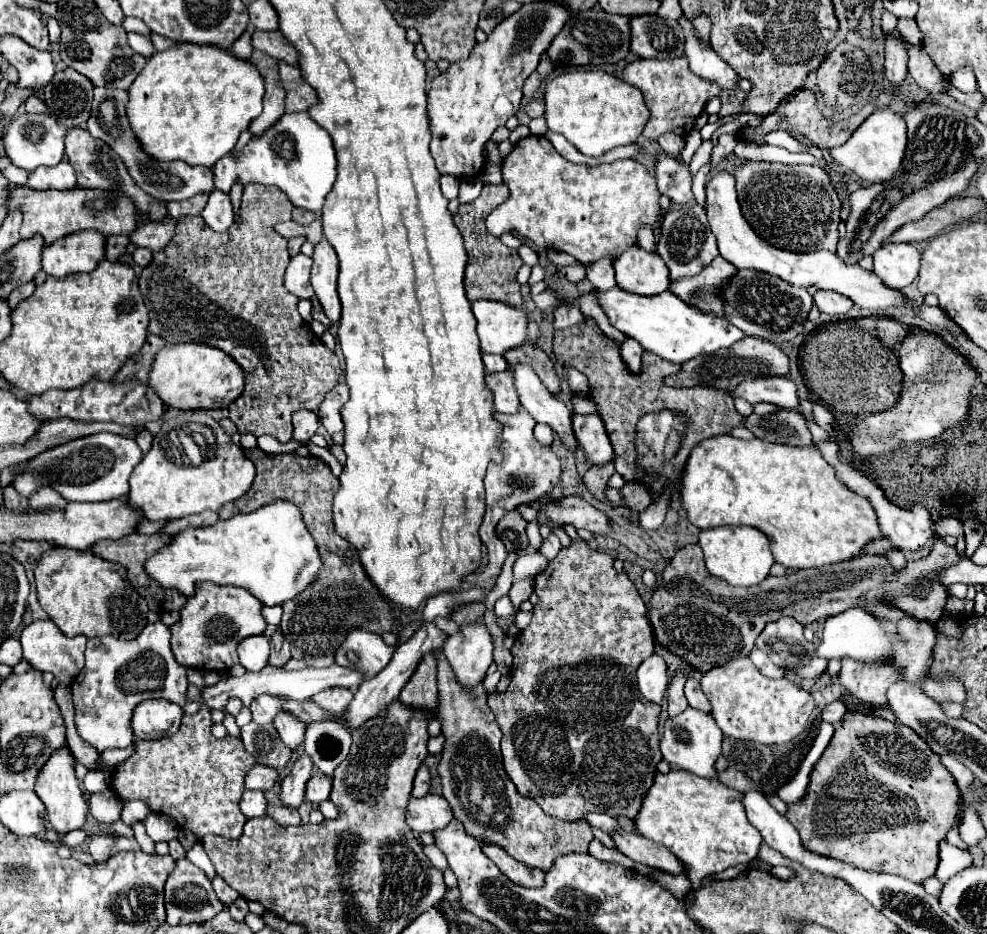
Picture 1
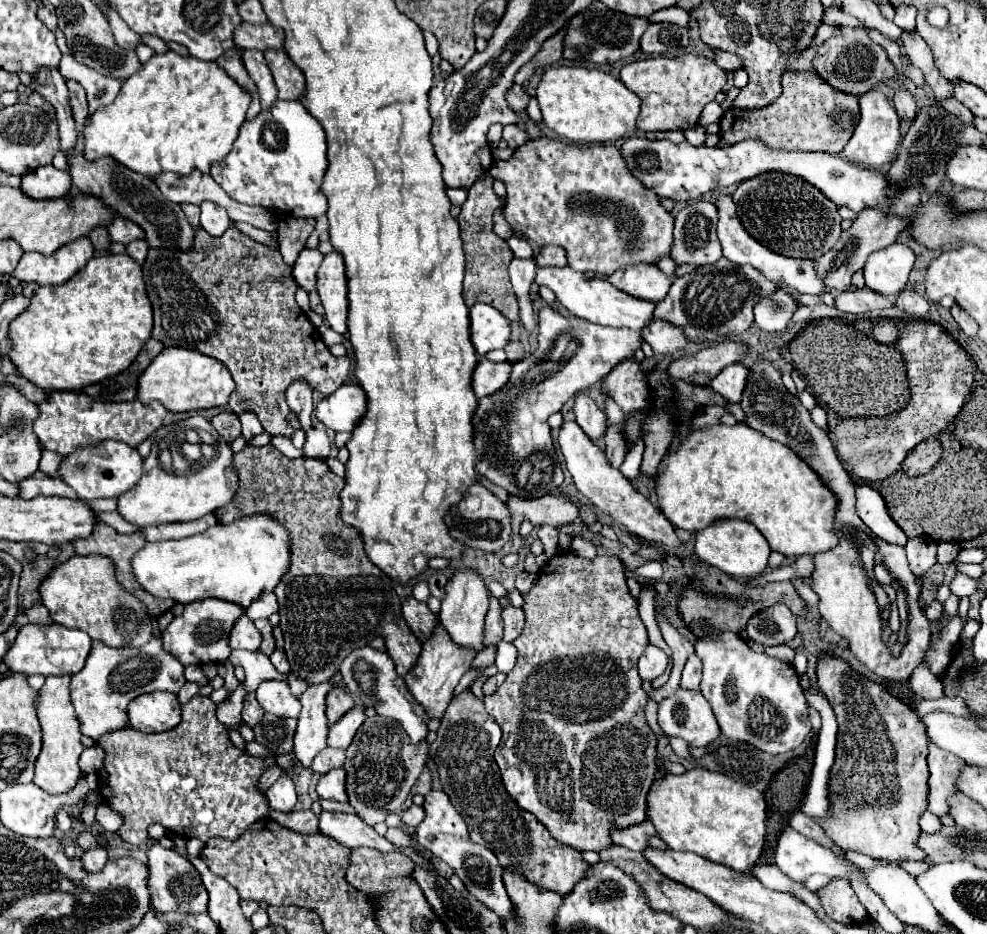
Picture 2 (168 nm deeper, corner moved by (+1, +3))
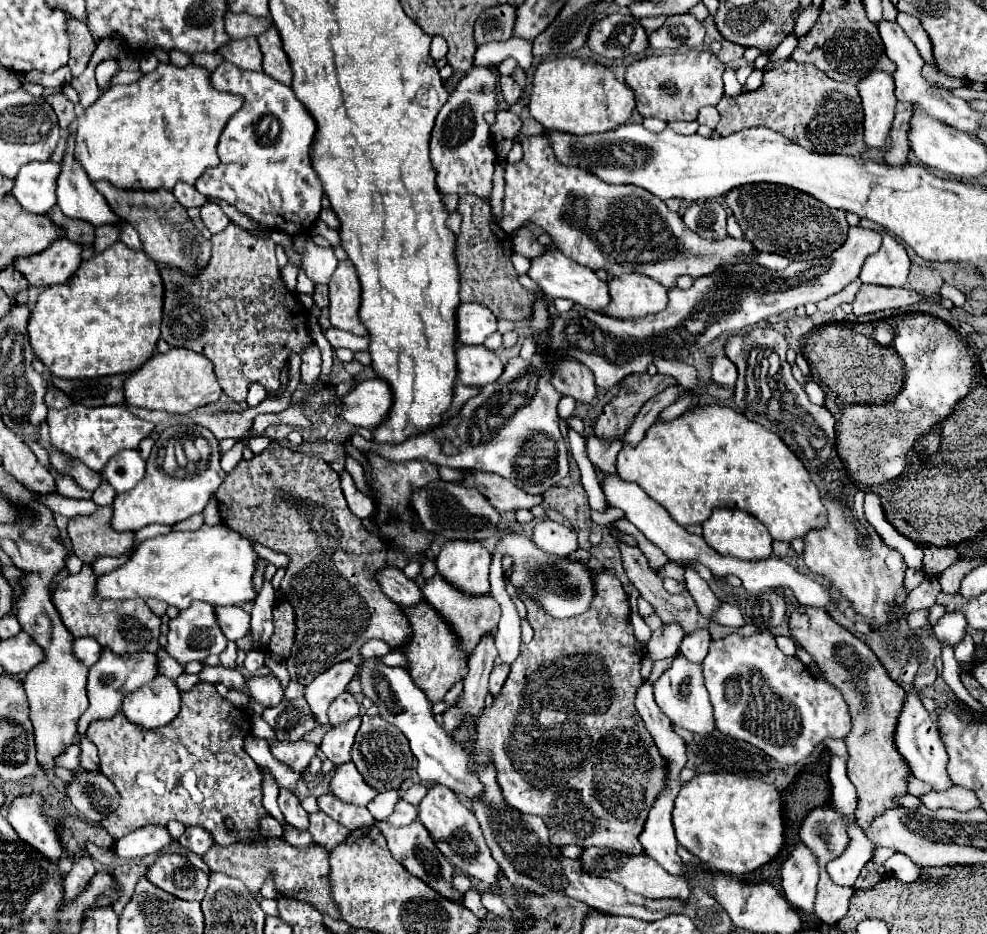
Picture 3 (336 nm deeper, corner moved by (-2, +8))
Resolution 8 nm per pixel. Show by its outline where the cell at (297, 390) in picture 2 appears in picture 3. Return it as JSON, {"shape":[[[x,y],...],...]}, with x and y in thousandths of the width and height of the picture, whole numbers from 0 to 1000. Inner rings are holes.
{"shape":[[[319,367],[305,378],[305,408],[315,412],[325,399],[325,376]]]}

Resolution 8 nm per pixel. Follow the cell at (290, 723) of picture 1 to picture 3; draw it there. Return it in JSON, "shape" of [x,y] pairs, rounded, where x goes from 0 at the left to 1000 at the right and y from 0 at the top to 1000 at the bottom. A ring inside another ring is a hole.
{"shape":[[[275,723],[252,725],[250,738],[252,738],[252,744],[266,757],[277,757],[279,753],[283,753],[287,748],[287,738],[279,723],[277,725]]]}

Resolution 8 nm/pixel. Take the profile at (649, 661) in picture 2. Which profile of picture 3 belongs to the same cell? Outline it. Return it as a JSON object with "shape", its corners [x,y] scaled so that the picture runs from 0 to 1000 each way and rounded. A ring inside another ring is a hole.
{"shape":[[[672,667],[656,688],[656,701],[666,706],[676,706],[688,697],[688,688],[694,682],[694,673],[688,667]]]}

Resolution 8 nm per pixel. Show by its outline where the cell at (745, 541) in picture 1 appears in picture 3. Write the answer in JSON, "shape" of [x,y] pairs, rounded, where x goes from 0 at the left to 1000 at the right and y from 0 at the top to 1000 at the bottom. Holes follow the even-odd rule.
{"shape":[[[724,545],[722,551],[712,560],[712,577],[716,584],[720,584],[726,592],[730,594],[741,594],[747,599],[757,599],[757,601],[769,601],[781,596],[781,573],[777,564],[765,556],[763,551],[751,547],[751,545]]]}

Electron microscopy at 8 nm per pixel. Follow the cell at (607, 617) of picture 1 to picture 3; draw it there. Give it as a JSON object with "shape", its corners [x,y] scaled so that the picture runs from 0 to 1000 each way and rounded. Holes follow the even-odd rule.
{"shape":[[[619,611],[603,613],[603,633],[605,637],[597,654],[572,665],[550,658],[542,646],[534,646],[532,641],[534,665],[542,680],[538,688],[528,691],[528,701],[518,712],[518,721],[508,742],[502,746],[499,757],[491,759],[483,770],[483,789],[479,796],[481,817],[487,821],[502,821],[512,860],[526,870],[546,873],[562,907],[587,905],[593,909],[603,905],[647,915],[651,913],[647,894],[656,879],[656,870],[676,840],[676,819],[641,755],[643,736],[651,729],[647,716],[653,697],[643,686],[641,671],[635,665],[637,641]],[[576,729],[583,729],[581,744],[562,748],[560,740]],[[526,768],[540,768],[528,791],[520,783]]]}

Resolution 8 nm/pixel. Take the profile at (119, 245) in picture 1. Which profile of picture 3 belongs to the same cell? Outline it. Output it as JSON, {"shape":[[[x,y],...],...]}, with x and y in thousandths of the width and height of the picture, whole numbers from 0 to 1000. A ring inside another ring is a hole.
{"shape":[[[58,219],[48,228],[48,232],[50,232],[56,241],[60,241],[60,243],[64,243],[64,245],[66,245],[66,254],[70,254],[72,258],[76,258],[76,260],[80,260],[80,262],[84,262],[84,264],[92,264],[96,245],[94,245],[90,239],[74,237],[74,234],[64,232]]]}

